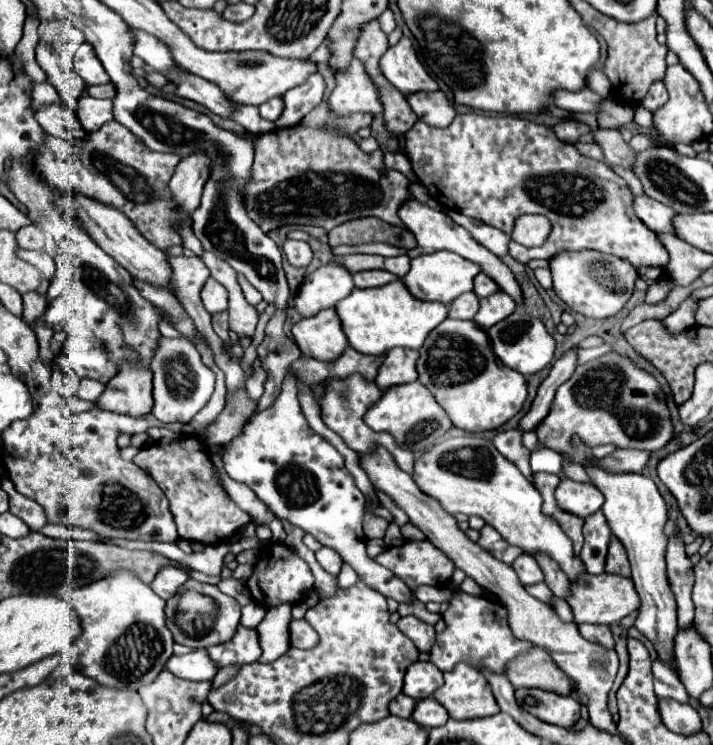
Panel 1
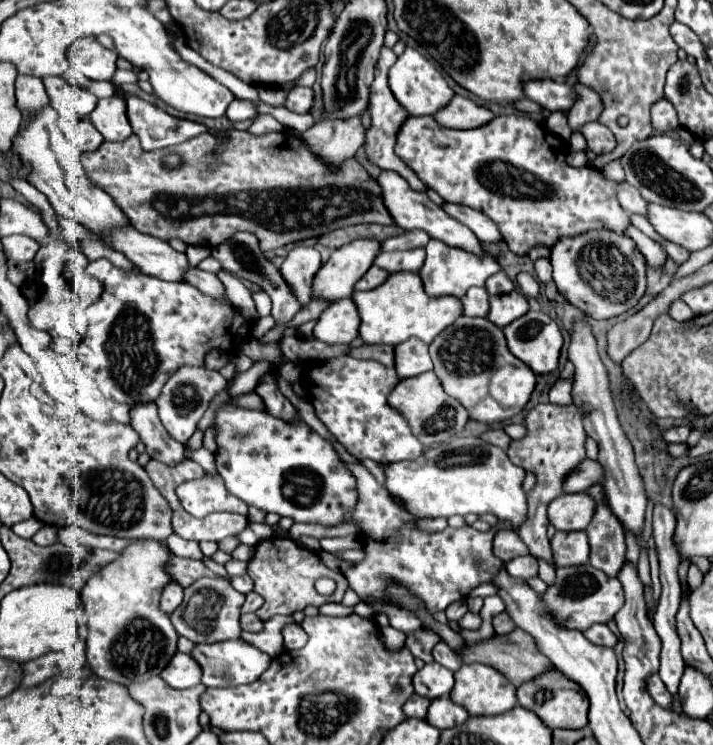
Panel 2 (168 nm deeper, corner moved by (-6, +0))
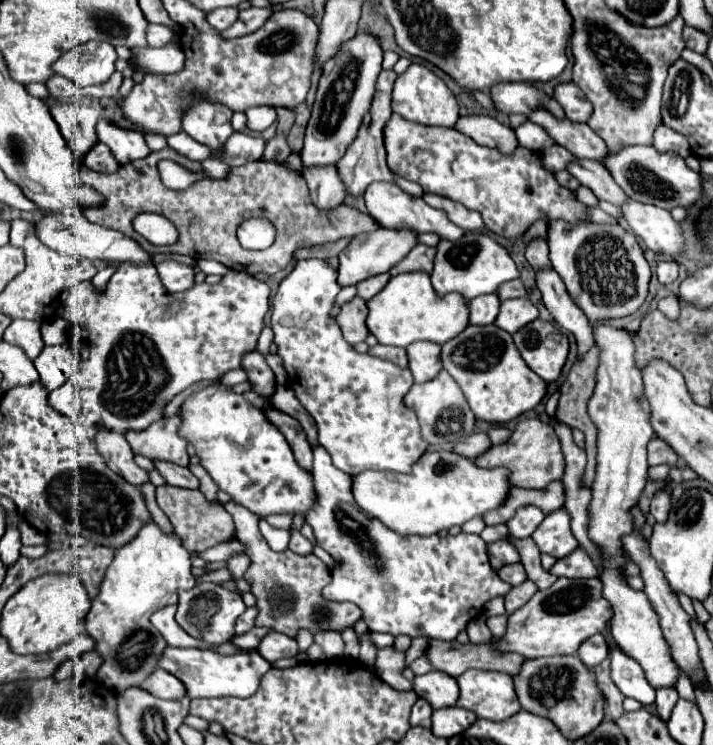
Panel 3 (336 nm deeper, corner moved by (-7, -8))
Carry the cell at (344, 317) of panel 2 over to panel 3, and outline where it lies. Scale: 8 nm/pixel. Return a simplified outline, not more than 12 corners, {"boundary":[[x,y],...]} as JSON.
{"boundary":[[355,297],[335,317],[349,345],[369,335],[367,305]]}

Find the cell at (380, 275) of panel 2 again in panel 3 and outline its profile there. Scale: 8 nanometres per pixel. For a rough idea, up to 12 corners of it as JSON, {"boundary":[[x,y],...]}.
{"boundary":[[389,273],[361,281],[357,297],[369,301],[387,285]]}

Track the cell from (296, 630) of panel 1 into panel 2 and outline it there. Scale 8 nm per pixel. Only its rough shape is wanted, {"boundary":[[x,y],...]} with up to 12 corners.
{"boundary":[[300,625],[282,629],[288,651],[302,649],[308,635]]}

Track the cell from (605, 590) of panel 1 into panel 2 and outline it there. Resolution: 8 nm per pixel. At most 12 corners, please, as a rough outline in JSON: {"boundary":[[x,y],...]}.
{"boundary":[[590,563],[558,567],[540,595],[556,625],[608,623],[624,589]]}

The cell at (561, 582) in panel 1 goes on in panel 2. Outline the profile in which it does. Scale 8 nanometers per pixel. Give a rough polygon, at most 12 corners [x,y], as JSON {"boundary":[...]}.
{"boundary":[[536,405],[506,455],[536,475],[518,535],[552,563],[546,507],[582,459],[582,413]]}

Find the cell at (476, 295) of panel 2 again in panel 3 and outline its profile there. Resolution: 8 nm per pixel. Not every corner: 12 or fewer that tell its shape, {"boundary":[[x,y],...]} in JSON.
{"boundary":[[497,295],[469,301],[469,323],[491,325],[499,313]]}

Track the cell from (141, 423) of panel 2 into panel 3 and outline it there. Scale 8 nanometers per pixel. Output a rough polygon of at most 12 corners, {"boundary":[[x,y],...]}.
{"boundary":[[153,461],[169,485],[199,487],[197,477],[181,465]]}

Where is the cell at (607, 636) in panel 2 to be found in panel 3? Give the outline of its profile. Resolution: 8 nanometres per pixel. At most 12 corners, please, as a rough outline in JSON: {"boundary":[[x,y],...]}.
{"boundary":[[601,633],[583,641],[579,651],[589,669],[607,659],[609,647]]}

